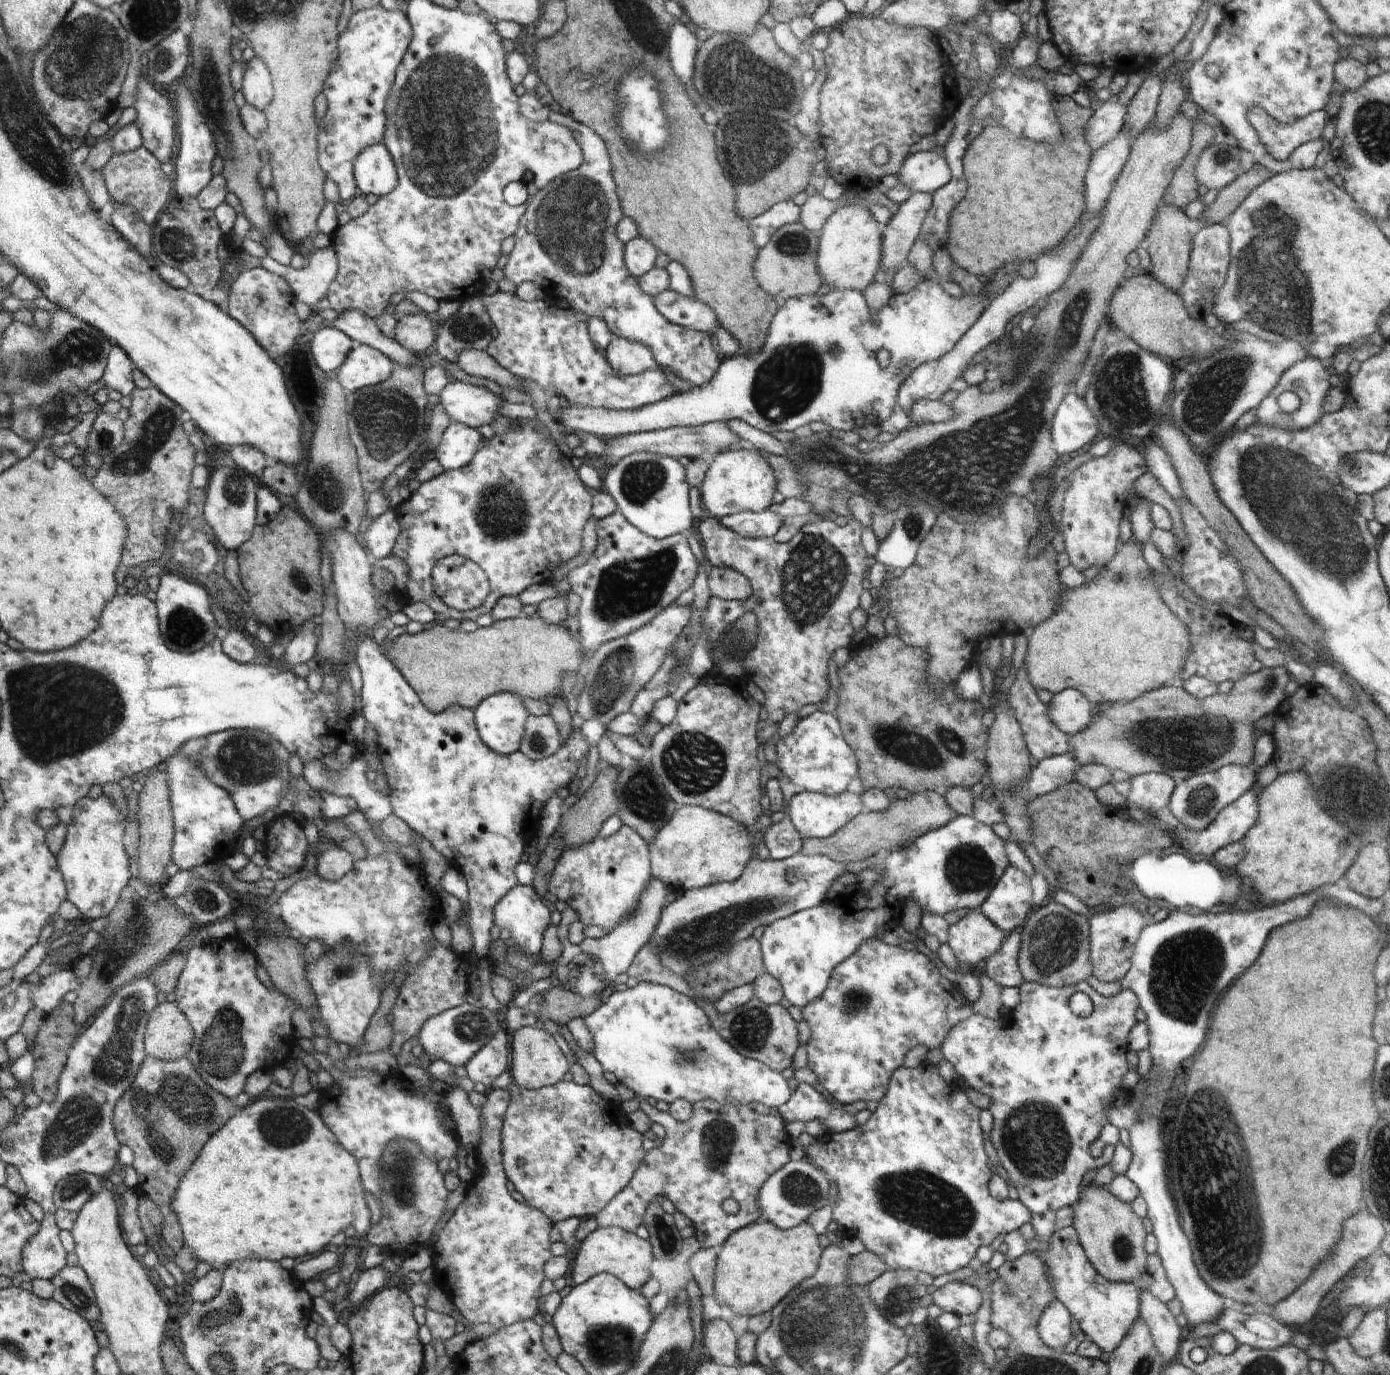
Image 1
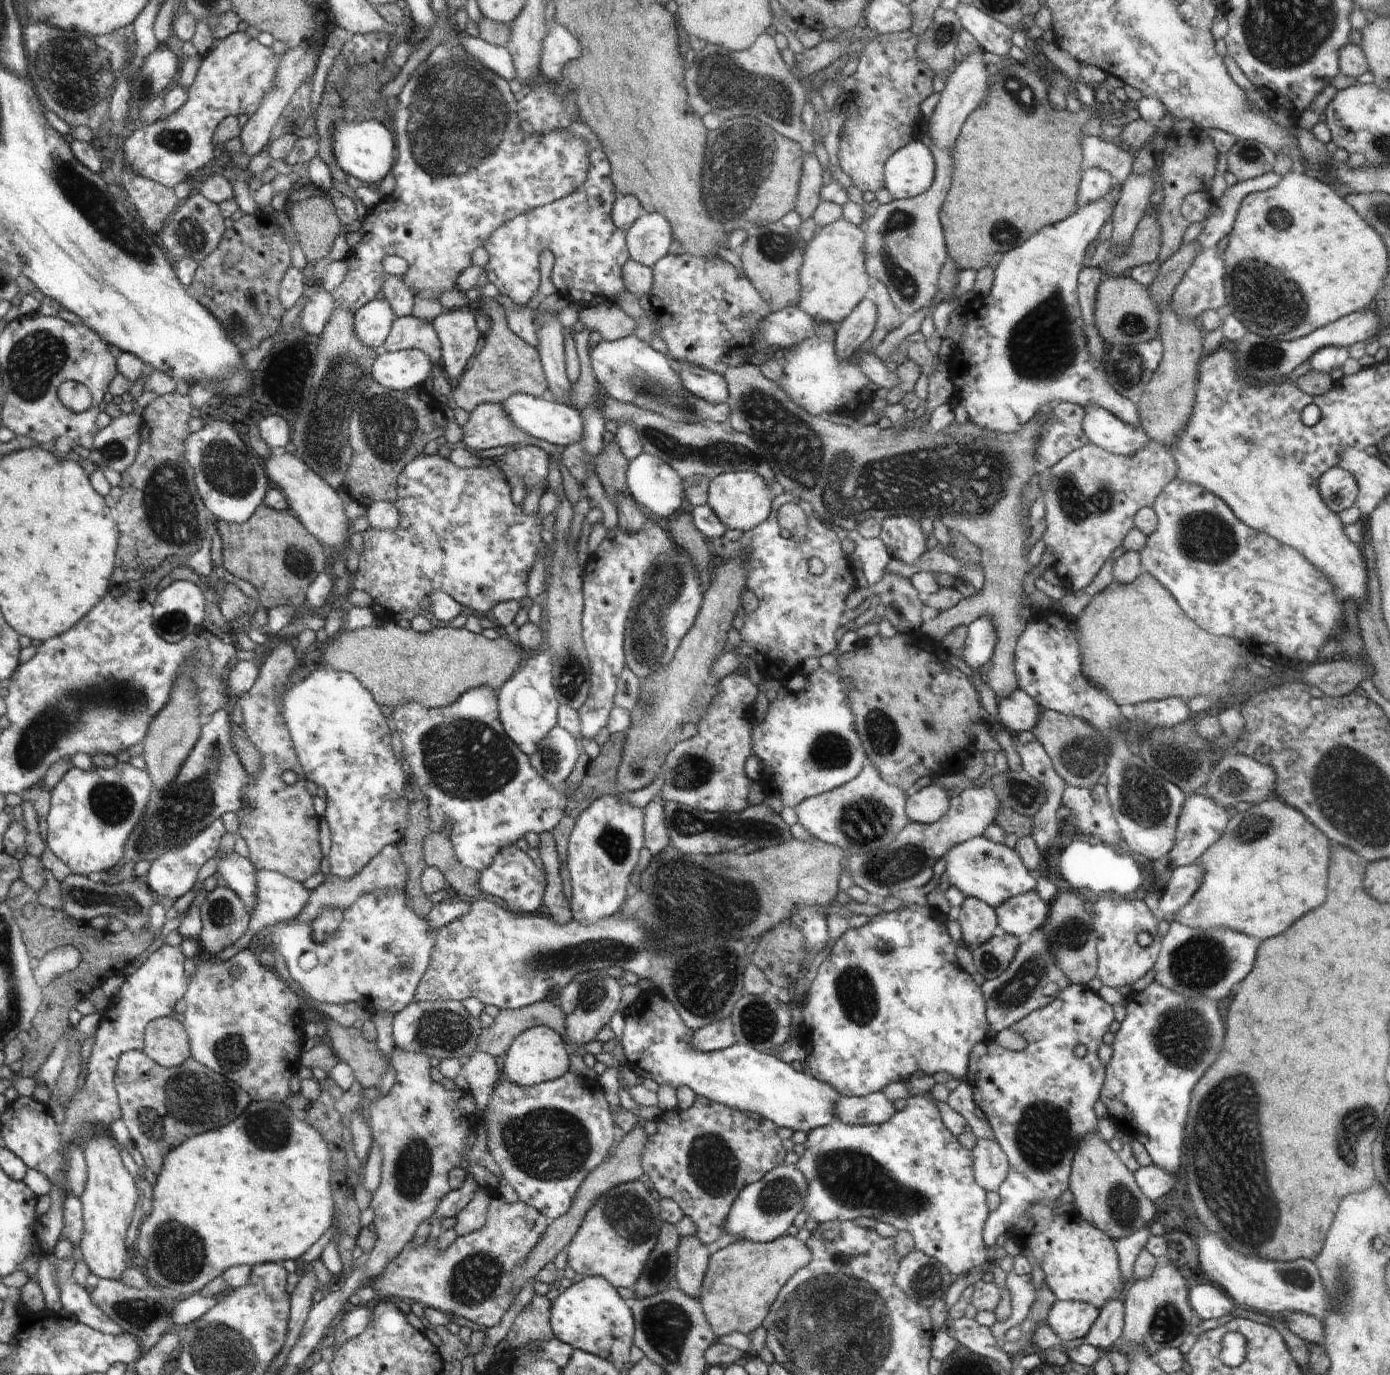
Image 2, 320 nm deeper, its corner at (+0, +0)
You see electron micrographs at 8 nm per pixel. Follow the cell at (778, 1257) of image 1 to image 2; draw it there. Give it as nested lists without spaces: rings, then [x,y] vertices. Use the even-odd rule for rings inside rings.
[[[794,1235],[782,1236],[769,1243],[755,1243],[738,1240],[729,1246],[710,1254],[709,1265],[699,1288],[697,1298],[703,1306],[704,1314],[709,1322],[712,1332],[720,1338],[732,1332],[743,1332],[750,1334],[762,1324],[764,1316],[769,1314],[770,1304],[776,1300],[778,1290],[788,1284],[790,1276],[797,1270],[804,1269],[812,1260],[812,1252],[809,1247],[804,1246]]]

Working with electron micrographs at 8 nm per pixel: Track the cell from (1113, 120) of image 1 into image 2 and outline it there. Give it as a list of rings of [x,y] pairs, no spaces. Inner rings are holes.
[[[1096,167],[1087,168],[1083,172],[1079,184],[1077,203],[1079,208],[1088,203],[1101,201],[1114,186],[1111,176],[1102,169]]]

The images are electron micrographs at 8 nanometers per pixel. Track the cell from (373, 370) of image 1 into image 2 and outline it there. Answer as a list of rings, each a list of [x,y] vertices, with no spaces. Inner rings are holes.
[[[420,349],[382,352],[382,354],[377,354],[372,367],[372,376],[374,377],[375,383],[388,387],[389,389],[408,391],[430,382],[430,372],[432,372],[434,363],[436,362],[431,361],[430,354]]]

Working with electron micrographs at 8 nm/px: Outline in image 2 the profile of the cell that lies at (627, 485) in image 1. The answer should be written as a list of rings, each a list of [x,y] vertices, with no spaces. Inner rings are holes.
[[[640,453],[628,463],[626,476],[629,494],[649,518],[670,518],[686,507],[681,476],[661,458]]]

